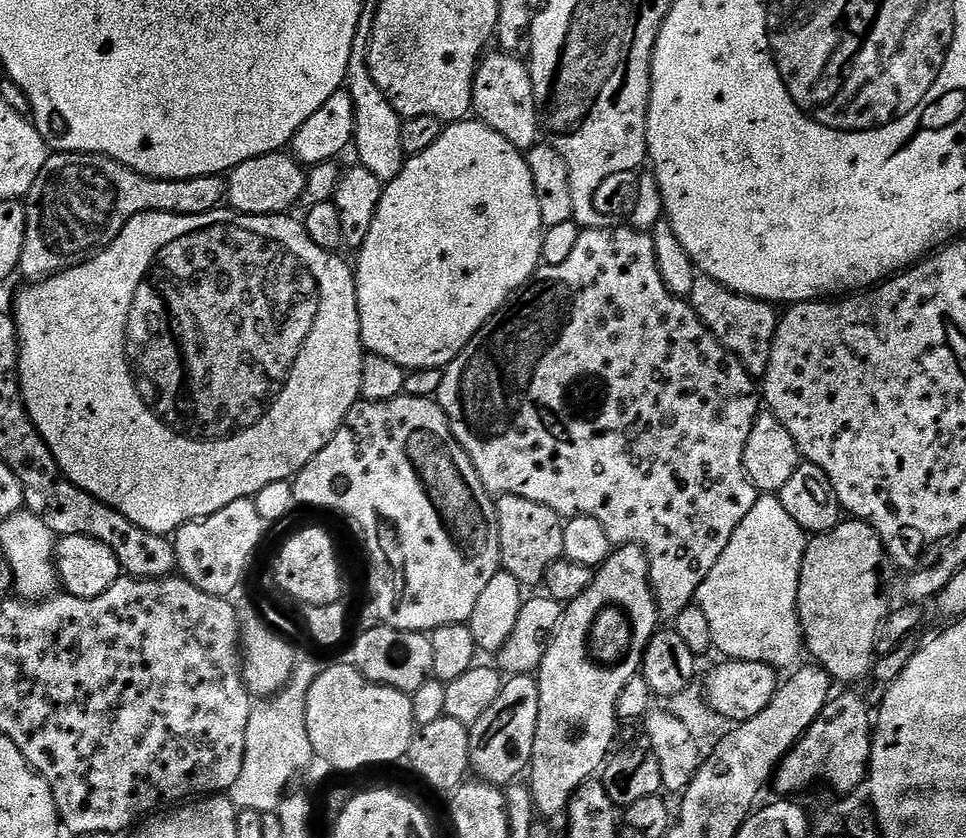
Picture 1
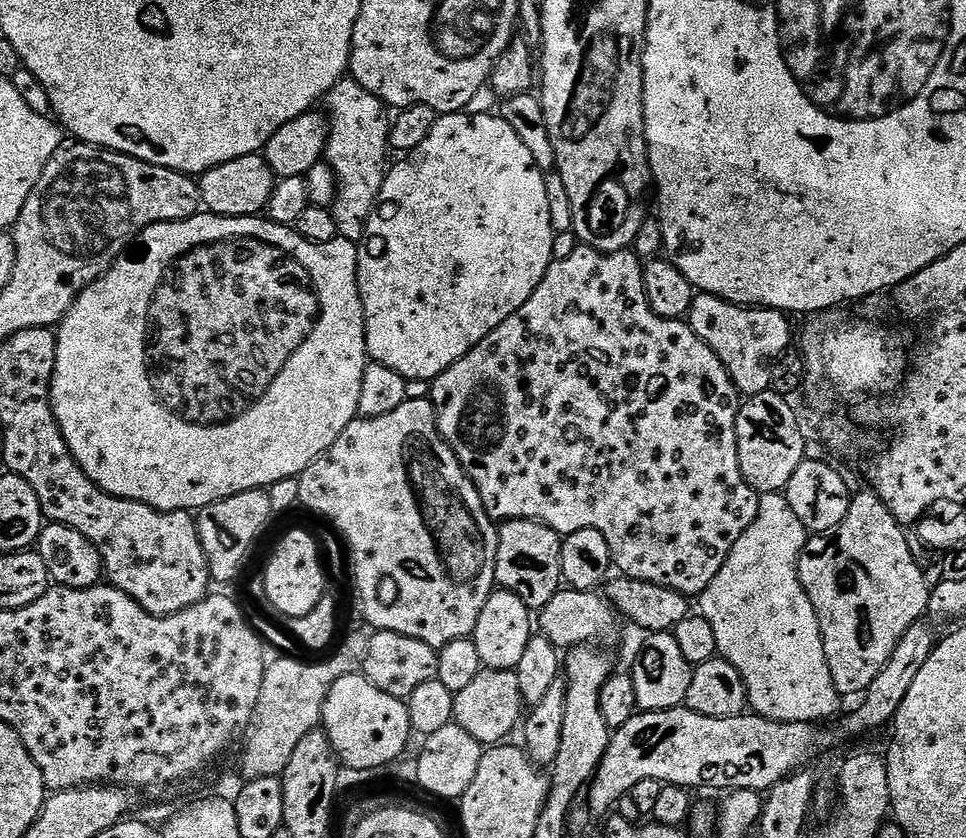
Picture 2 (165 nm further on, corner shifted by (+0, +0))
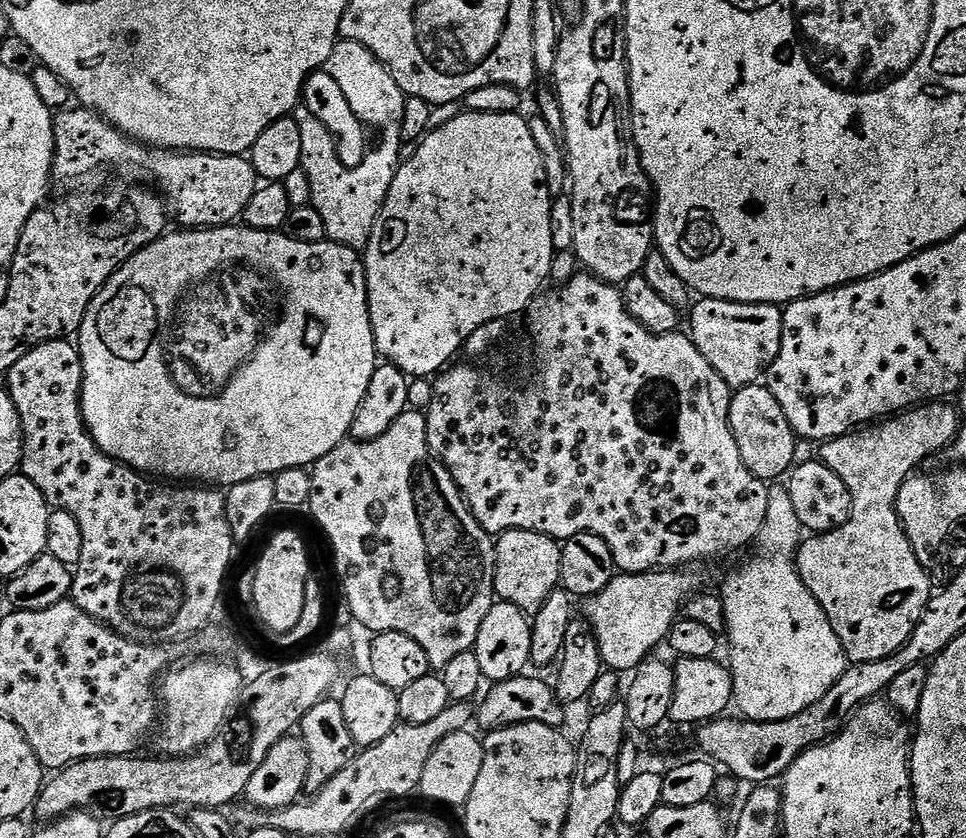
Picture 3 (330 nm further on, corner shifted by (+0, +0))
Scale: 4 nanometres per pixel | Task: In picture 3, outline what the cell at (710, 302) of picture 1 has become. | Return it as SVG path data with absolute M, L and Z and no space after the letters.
M700 298L697 301L690 308L690 335L702 358L706 358L706 362L718 370L718 374L733 390L761 383L768 367L780 353L783 311L774 304L743 304L711 298Z

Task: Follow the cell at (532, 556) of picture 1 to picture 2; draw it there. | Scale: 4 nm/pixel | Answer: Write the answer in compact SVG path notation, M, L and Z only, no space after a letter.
M506 520L499 525L498 528L498 554L496 555L496 583L503 591L514 594L518 598L522 598L522 602L530 610L539 610L546 606L546 602L550 602L550 598L554 598L554 594L561 591L562 577L560 571L562 570L562 546L564 545L560 533L550 530L550 526L539 524L537 520Z

